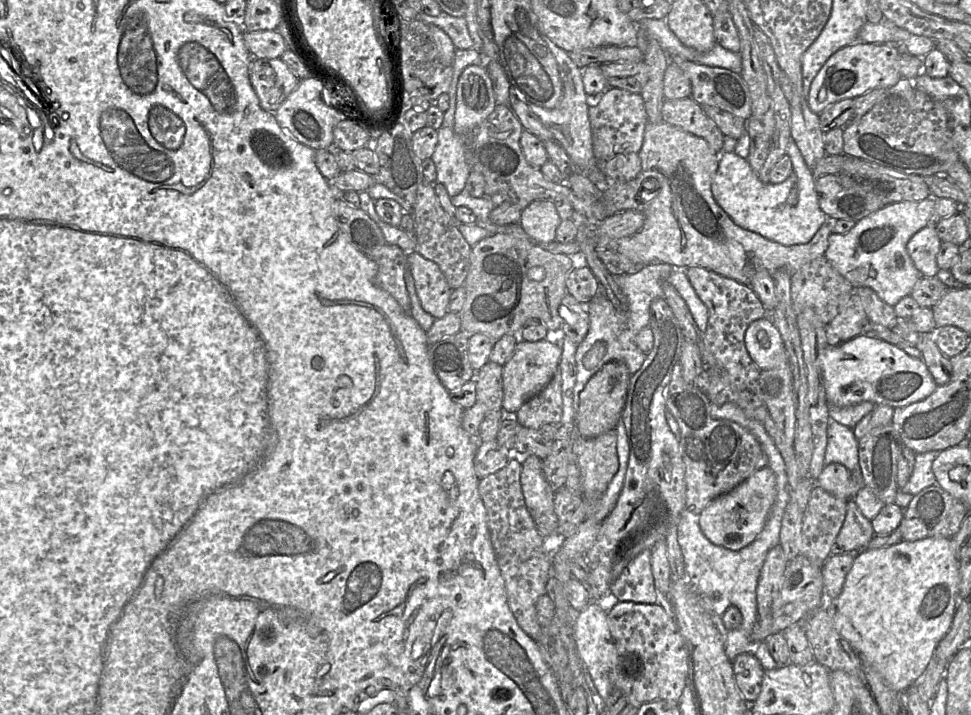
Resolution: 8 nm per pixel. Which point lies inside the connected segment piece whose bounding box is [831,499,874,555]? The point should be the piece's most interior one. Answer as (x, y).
(856, 531)

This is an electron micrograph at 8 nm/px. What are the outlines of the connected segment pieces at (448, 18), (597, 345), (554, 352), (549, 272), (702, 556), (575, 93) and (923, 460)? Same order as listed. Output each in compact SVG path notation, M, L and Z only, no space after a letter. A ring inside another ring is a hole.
M419 12L417 20L441 28L451 38L456 49L471 49L474 45L464 17L454 17L445 12L441 12L438 16Z
M603 292L597 293L588 302L589 329L581 343L577 346L576 382L573 389L573 409L576 412L579 406L579 396L589 379L607 362L622 360L622 349L617 340L620 330L619 319L615 309Z
M546 339L536 342L521 340L515 345L513 354L503 366L502 371L502 410L504 413L515 415L527 400L546 387L555 372L559 370L561 354L561 346L558 343L551 343Z
M425 180L417 191L413 219L416 232L415 251L438 265L452 290L464 284L466 297L459 312L461 331L467 335L483 334L496 341L506 334L518 335L529 319L541 320L549 331L561 328L558 308L567 293L566 277L576 265L576 255L552 253L528 238L501 232L486 237L471 247L440 205L433 184Z
M731 402L723 405L711 403L710 413L714 418L736 422L756 437L767 455L768 466L776 475L777 497L762 532L754 541L740 550L733 551L713 544L700 529L699 516L687 509L682 510L677 521L677 541L684 558L685 571L691 584L704 600L704 607L717 615L715 623L719 633L724 638L724 651L731 663L739 654L749 652L756 656L764 670L772 670L778 668L778 665L770 655L766 643L764 641L753 642L751 633L758 618L756 589L759 575L768 552L779 544L782 518L790 499L786 466L782 455L763 424L748 418L736 404ZM730 605L737 607L742 614L742 623L734 630L727 630L720 618Z
M543 36L549 49L553 53L559 68L559 73L563 83L563 96L560 104L554 109L546 109L526 103L528 107L539 117L542 123L554 135L555 140L564 148L568 156L581 171L590 170L597 164L592 147L592 132L588 117L588 104L586 102L586 92L582 82L582 69L578 67L570 58L569 53L558 47L549 38Z
M933 450L915 454L912 474L907 484L901 491L896 493L894 504L905 510L912 500L913 495L927 487L937 484L936 478L932 472L932 462L939 453L939 451Z

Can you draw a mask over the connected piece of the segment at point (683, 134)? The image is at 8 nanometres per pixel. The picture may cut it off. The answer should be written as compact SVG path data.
M664 121L648 122L638 154L640 174L658 181L658 194L642 203L640 211L645 220L638 232L618 239L597 236L597 248L616 251L636 266L654 262L668 263L681 269L699 266L746 285L760 270L772 275L778 269L785 269L792 275L803 265L824 255L835 220L828 219L810 242L791 246L736 225L713 197L711 185L718 168L719 154L703 138Z

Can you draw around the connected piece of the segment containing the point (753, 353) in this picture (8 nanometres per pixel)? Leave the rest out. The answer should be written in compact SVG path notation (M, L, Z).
M769 316L748 326L744 342L749 356L760 370L790 366L781 335Z

